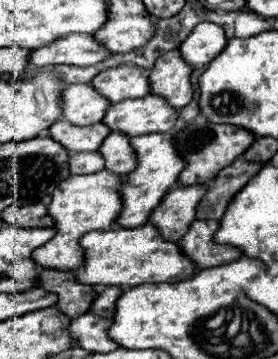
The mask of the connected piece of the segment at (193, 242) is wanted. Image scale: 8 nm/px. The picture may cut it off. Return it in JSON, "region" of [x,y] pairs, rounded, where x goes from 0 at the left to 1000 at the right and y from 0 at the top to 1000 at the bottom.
{"region":[[[701,613],[680,646],[651,669],[651,691],[665,708],[709,735],[709,747],[759,747],[795,741],[809,730],[860,724],[874,708],[860,691],[831,680],[781,680],[766,669],[773,641],[788,635],[781,613]]]}

